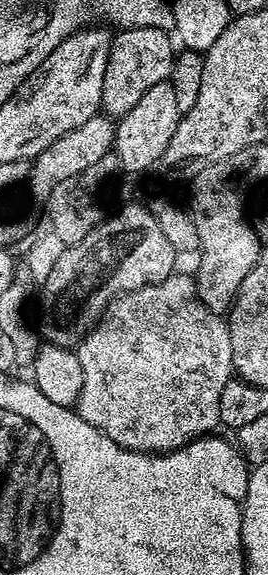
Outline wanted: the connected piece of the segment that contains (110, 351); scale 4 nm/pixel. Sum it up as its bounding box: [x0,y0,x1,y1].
[77,274,233,454]

